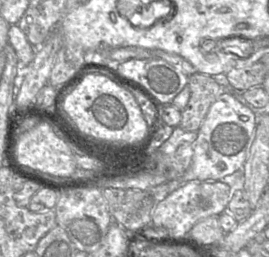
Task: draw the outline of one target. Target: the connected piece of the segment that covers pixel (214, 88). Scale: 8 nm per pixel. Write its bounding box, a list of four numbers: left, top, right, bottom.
[179,73,224,132]

